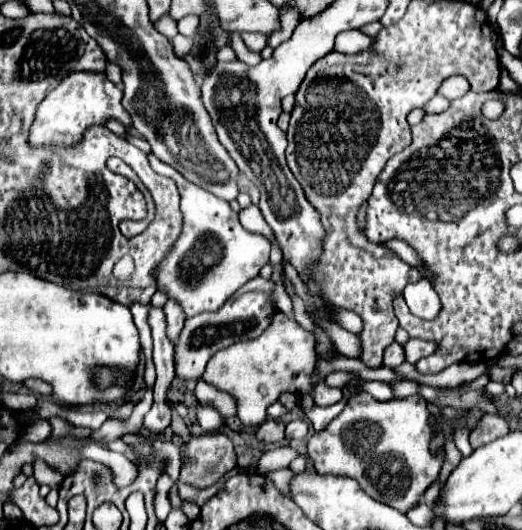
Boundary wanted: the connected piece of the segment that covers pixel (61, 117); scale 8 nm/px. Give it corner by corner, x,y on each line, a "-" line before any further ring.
74,71
66,75
56,89
40,103
36,119
30,127
30,145
76,145
82,133
90,125
104,125
108,119
118,119
122,125
130,125
130,115
120,103
122,91
106,79
106,73

